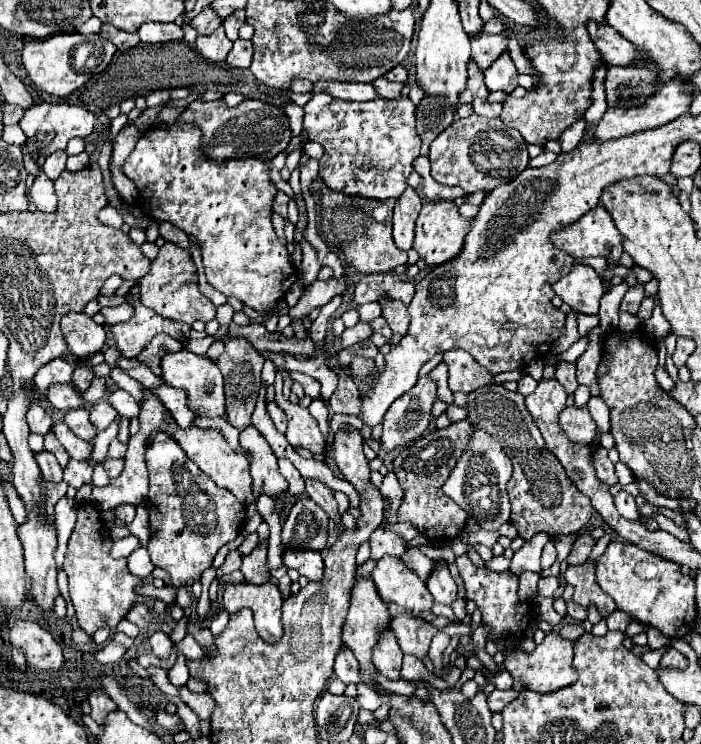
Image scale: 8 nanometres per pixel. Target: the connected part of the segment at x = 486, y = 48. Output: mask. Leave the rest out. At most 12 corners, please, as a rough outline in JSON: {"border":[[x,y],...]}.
{"border":[[482,33],[472,39],[472,59],[482,71],[506,51],[508,37]]}

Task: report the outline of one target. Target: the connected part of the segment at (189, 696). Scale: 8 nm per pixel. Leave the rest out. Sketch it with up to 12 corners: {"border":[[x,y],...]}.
{"border":[[190,693],[180,697],[202,721],[210,721],[214,699],[208,693]]}

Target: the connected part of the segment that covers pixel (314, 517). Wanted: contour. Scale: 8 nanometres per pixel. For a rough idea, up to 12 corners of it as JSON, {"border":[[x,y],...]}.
{"border":[[300,497],[282,525],[282,545],[322,551],[328,515]]}

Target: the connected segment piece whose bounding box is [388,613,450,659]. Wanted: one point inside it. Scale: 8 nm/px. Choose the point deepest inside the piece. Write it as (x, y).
(413, 636)

